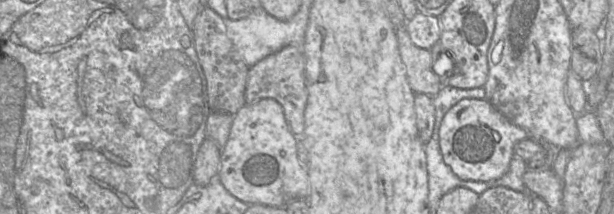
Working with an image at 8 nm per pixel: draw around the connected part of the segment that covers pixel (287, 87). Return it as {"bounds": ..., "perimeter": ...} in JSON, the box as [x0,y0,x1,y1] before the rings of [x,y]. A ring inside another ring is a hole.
{"bounds":[245,46,308,137],"perimeter":[[[286,46],[249,68],[245,89],[245,104],[252,104],[266,98],[276,100],[282,106],[290,130],[295,136],[302,137],[308,91],[305,77],[305,57],[300,47]]]}

